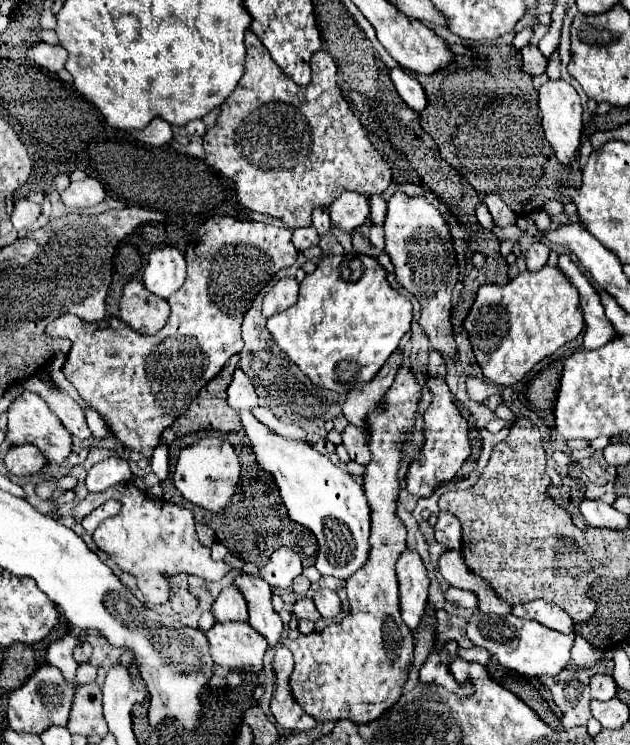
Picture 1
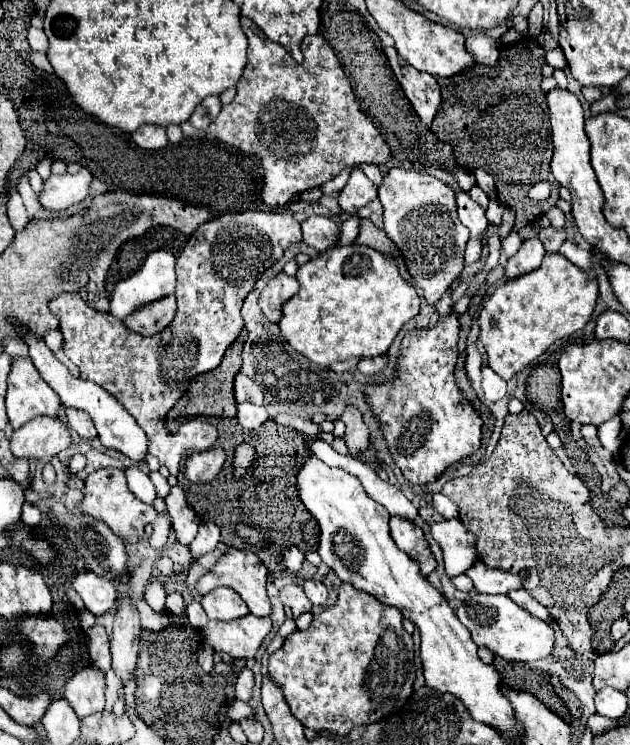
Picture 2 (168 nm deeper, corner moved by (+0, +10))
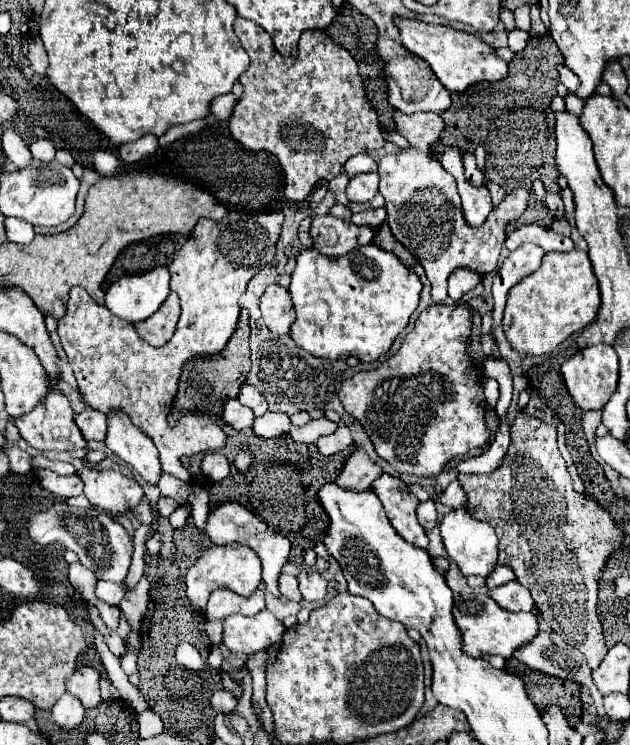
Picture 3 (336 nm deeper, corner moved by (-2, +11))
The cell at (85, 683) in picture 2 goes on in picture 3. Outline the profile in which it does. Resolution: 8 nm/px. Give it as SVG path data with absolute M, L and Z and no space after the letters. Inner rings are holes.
M79 667L69 677L69 681L65 685L67 685L69 693L73 693L75 697L81 699L85 709L93 709L101 701L101 697L99 697L99 673L93 667Z

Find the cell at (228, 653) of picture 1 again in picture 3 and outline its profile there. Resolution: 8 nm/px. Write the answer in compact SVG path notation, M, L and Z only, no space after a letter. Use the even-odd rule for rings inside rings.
M267 609L259 611L253 617L231 615L225 619L223 643L233 653L253 655L267 649L273 643L281 643L285 633L283 623Z

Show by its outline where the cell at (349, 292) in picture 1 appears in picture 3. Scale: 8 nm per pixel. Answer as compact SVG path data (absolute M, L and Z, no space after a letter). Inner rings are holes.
M377 245L359 247L343 257L327 257L319 255L317 249L303 249L297 255L289 285L291 301L297 311L297 319L291 325L291 337L301 349L315 357L337 360L355 355L363 363L377 361L407 327L411 313L417 309L421 287L423 285L413 271L409 271L393 253L383 251Z

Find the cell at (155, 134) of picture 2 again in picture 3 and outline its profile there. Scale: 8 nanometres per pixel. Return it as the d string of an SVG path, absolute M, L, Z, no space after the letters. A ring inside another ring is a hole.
M145 135L145 137L141 137L139 141L125 143L125 145L121 145L121 147L117 149L119 157L121 157L125 163L135 163L135 161L147 159L147 157L151 157L155 151L157 151L157 137L153 137L153 135Z

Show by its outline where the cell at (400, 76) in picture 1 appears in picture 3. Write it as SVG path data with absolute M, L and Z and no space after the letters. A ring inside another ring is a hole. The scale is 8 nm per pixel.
M377 39L377 53L383 59L385 73L397 81L401 89L401 97L405 99L407 105L411 105L413 111L433 111L433 113L443 113L451 105L451 93L439 83L431 67L417 57L415 53L411 55L401 43L393 39Z

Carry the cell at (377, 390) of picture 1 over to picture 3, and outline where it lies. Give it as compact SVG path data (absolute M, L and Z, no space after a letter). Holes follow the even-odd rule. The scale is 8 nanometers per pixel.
M357 449L345 463L343 471L337 477L337 485L343 485L343 489L351 491L365 491L371 487L371 483L383 473L383 469L373 463L361 449Z

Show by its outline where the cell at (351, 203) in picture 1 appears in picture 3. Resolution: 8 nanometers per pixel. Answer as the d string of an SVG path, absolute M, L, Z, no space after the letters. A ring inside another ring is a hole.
M357 173L355 177L351 177L351 181L347 185L347 197L349 197L349 201L365 203L377 195L377 187L379 187L377 173Z

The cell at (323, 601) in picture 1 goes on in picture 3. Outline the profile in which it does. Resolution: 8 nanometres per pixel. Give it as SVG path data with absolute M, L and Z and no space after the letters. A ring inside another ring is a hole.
M301 571L297 575L303 601L321 601L327 593L327 581L317 571Z

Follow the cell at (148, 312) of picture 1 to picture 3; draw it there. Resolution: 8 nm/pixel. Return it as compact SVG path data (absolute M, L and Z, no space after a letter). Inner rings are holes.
M171 293L157 309L157 313L151 315L151 319L137 323L135 329L141 335L141 339L145 339L149 345L161 347L173 337L177 319L179 319L179 297Z

